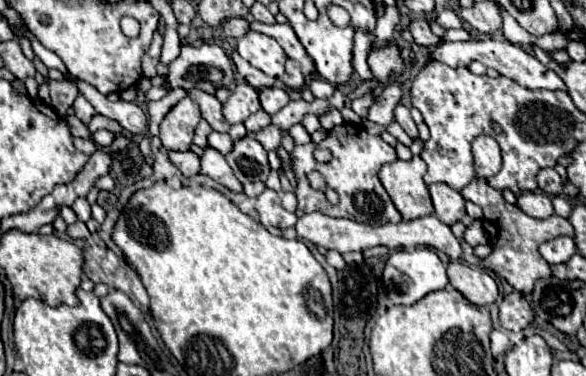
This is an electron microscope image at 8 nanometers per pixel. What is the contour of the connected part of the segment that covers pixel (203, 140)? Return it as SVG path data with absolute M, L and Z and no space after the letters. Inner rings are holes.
M201 119L195 130L194 143L198 146L202 145L199 147L205 149L208 146L207 137L212 131L211 126L204 119Z

